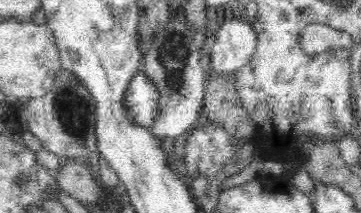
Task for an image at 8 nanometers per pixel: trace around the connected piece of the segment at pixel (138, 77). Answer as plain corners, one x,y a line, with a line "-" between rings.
143,72
136,73
126,90
123,103
134,124
149,128
157,117
160,93

